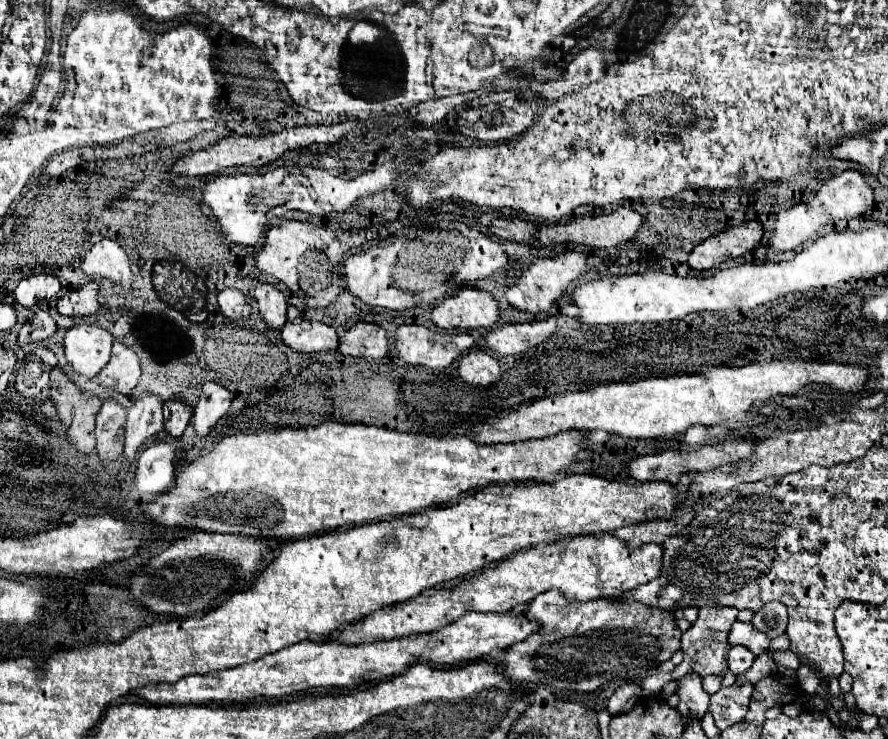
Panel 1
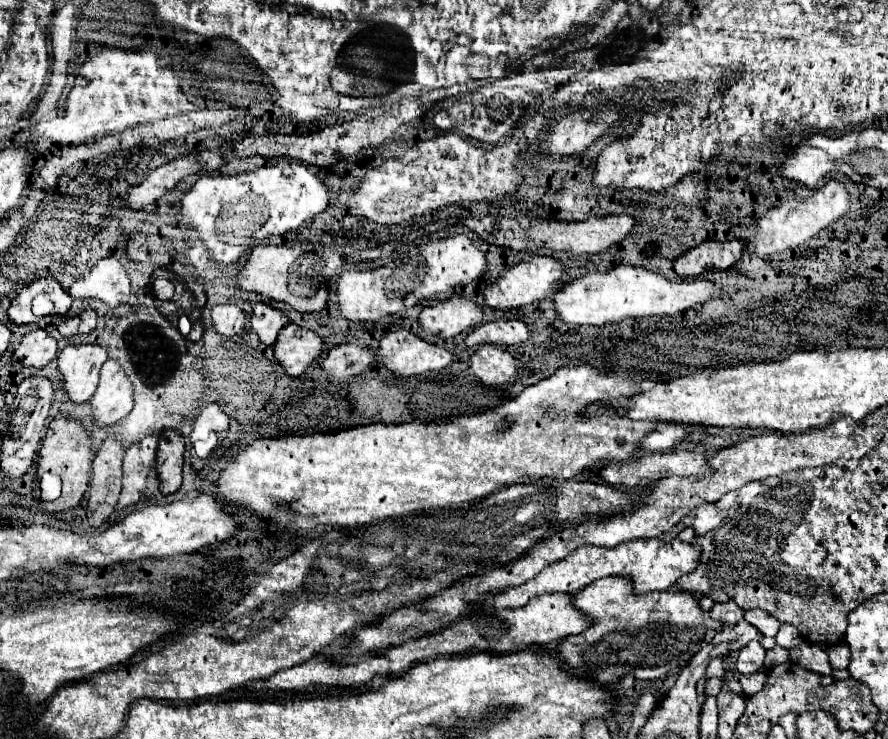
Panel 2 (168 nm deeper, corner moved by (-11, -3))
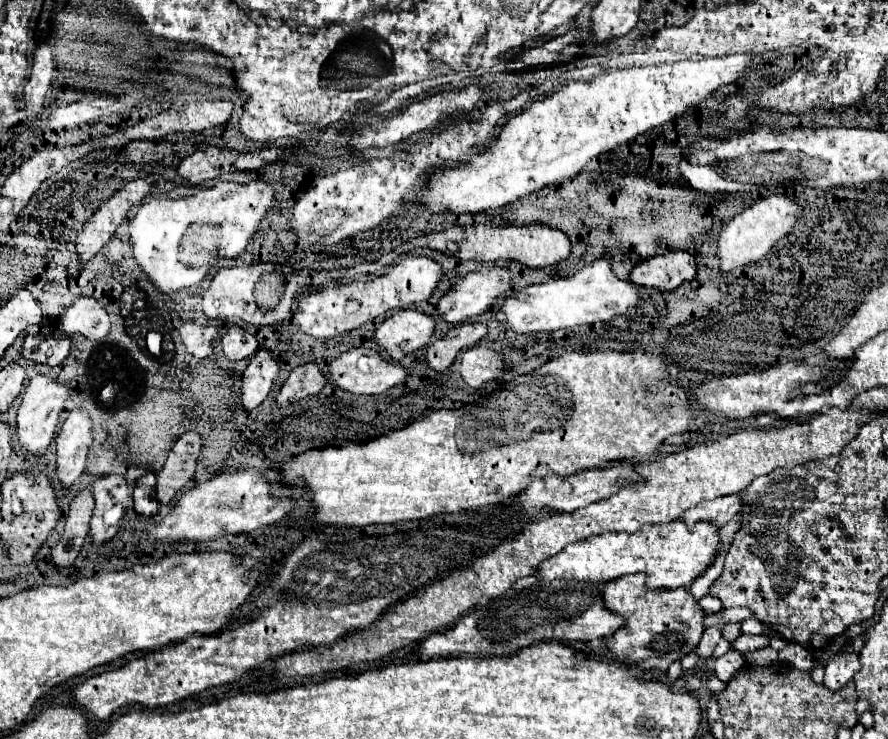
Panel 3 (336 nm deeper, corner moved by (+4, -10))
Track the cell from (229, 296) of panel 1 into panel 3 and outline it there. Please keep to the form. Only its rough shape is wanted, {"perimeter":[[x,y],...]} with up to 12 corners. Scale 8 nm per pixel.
{"perimeter":[[187,322],[179,328],[185,350],[201,360],[213,354],[219,328]]}

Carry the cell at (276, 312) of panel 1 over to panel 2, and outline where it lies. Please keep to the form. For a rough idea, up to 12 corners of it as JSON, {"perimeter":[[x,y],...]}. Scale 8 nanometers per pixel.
{"perimeter":[[268,303],[254,305],[250,327],[274,345],[288,317]]}

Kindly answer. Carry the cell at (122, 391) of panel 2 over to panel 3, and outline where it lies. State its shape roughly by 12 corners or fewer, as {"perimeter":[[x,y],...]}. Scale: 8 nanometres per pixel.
{"perimeter":[[73,410],[57,434],[55,474],[69,490],[85,470],[91,418]]}

